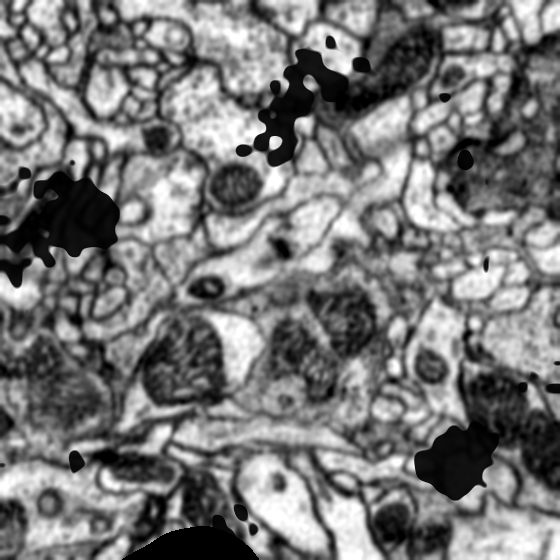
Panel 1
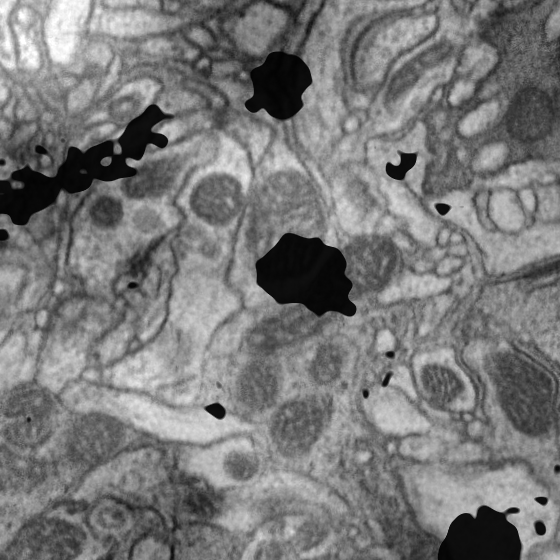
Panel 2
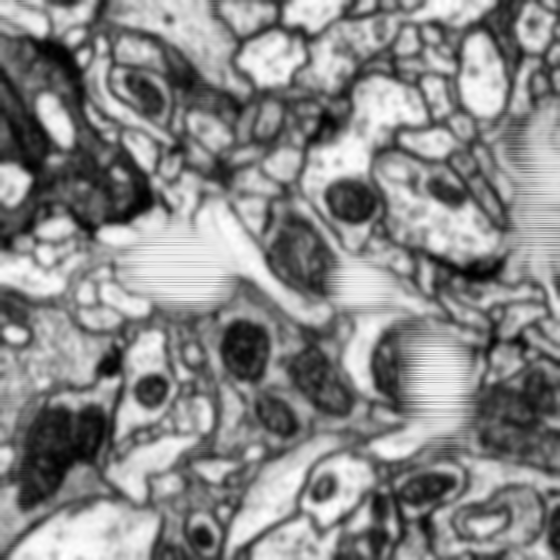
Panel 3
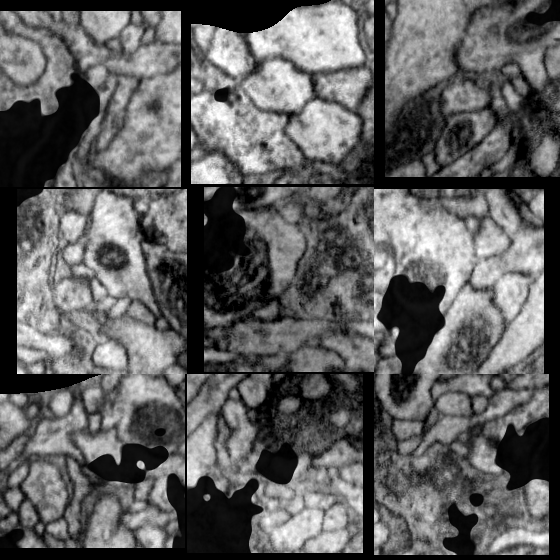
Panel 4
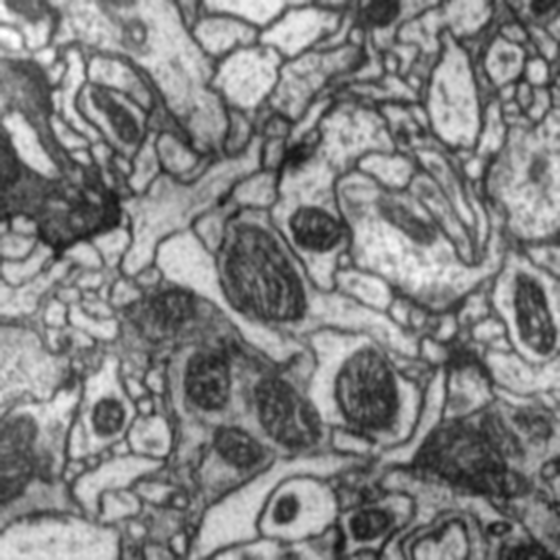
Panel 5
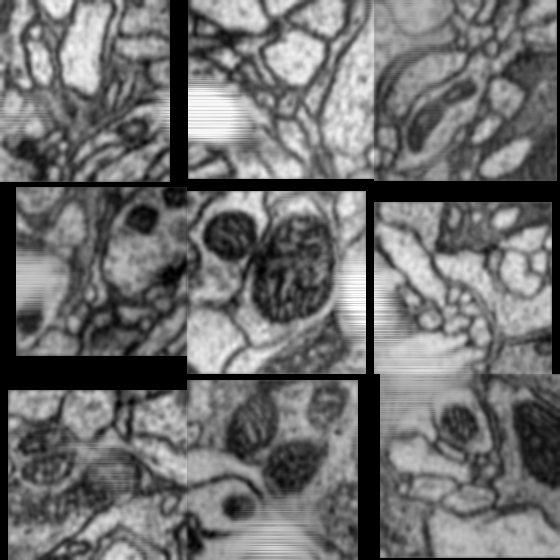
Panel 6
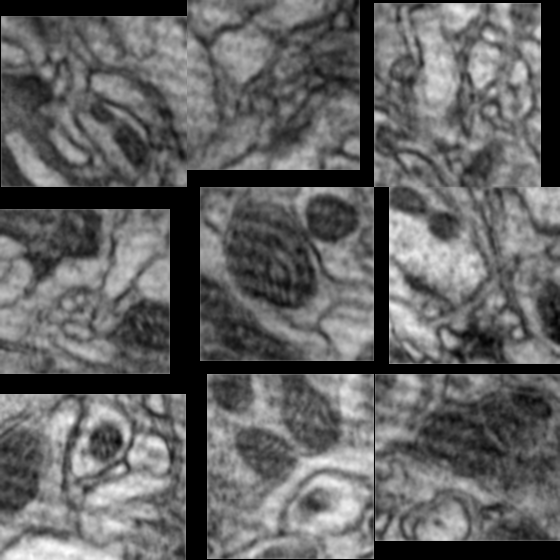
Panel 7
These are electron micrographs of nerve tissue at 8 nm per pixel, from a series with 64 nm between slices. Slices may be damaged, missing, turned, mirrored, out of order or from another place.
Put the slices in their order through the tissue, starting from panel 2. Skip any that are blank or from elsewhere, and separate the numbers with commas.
2, 6, 7, 5, 3, 4, 1

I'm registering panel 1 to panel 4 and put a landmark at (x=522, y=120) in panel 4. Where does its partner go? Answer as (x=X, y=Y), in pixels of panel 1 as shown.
(x=509, y=67)

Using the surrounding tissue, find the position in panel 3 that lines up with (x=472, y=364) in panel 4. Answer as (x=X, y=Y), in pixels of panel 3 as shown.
(x=309, y=288)

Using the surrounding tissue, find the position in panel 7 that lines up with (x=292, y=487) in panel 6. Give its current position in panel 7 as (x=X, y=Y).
(x=271, y=479)

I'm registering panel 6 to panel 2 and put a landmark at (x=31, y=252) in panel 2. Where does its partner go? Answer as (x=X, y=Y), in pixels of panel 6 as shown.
(x=64, y=257)

